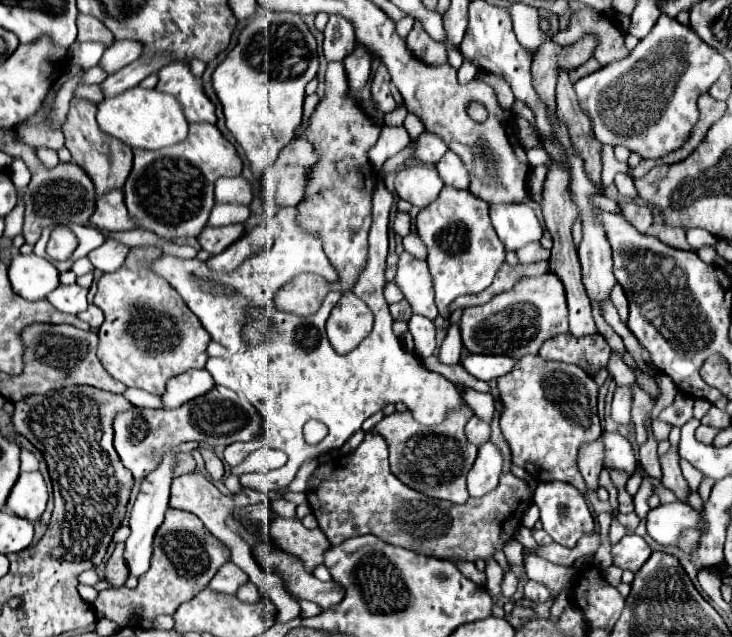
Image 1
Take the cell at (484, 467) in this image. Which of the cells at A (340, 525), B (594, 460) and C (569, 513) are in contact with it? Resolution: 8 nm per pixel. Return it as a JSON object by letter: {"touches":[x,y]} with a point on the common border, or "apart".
{"A":{"touches":[488,492]},"B":"apart","C":"apart"}

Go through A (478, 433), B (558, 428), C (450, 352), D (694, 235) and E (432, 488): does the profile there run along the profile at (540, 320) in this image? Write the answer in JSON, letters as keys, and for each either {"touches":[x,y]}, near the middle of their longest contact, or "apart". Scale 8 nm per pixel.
{"A":"apart","B":{"touches":[528,354]},"C":{"touches":[460,334]},"D":"apart","E":"apart"}

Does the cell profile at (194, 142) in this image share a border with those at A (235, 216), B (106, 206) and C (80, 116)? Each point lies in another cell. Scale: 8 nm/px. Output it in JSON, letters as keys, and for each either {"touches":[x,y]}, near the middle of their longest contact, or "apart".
{"A":{"touches":[209,214]},"B":{"touches":[128,210]},"C":{"touches":[131,169]}}

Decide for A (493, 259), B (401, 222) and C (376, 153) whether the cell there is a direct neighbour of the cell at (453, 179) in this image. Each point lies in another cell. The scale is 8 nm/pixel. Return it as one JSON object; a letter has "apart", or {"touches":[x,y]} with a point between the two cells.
{"A":{"touches":[456,188]},"B":"apart","C":"apart"}

